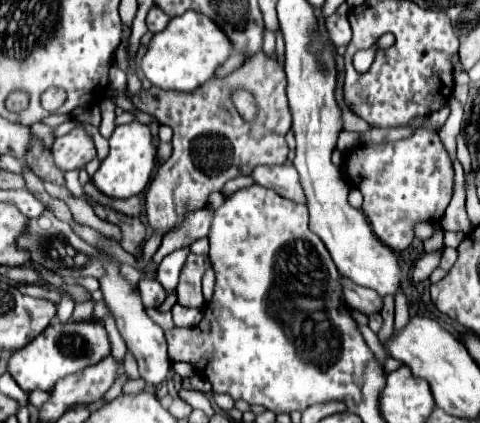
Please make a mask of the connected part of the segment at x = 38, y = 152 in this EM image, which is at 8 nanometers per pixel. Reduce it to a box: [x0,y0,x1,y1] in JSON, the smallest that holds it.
[26,137,66,185]

